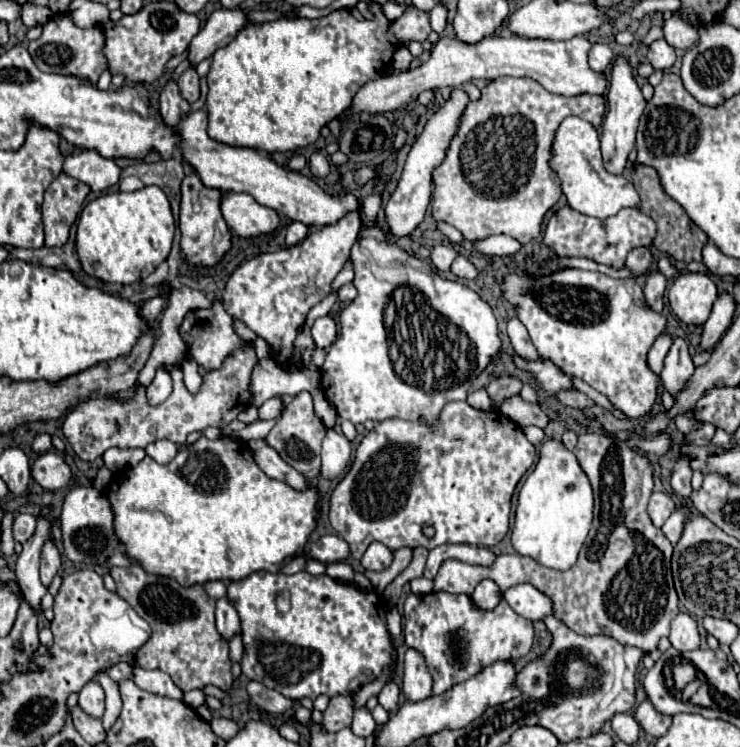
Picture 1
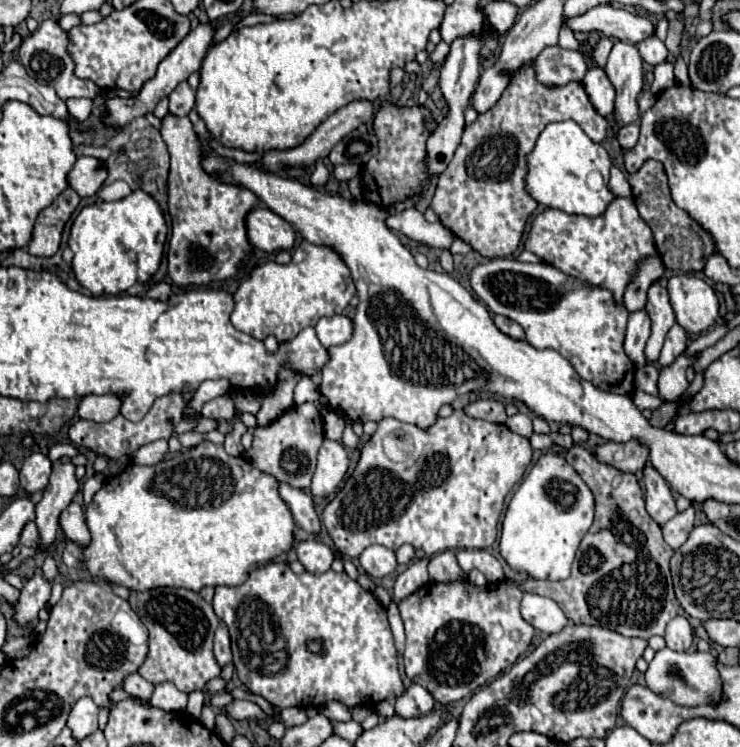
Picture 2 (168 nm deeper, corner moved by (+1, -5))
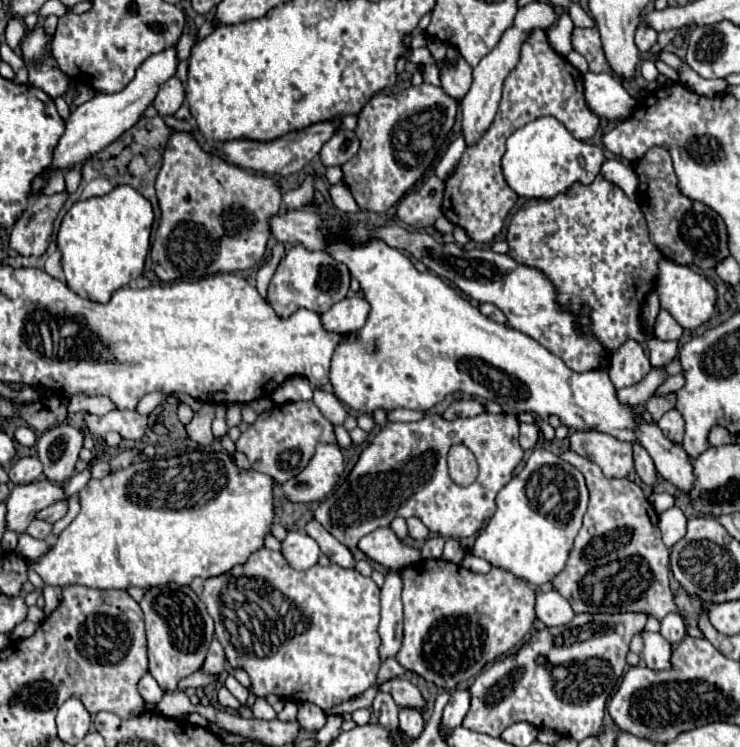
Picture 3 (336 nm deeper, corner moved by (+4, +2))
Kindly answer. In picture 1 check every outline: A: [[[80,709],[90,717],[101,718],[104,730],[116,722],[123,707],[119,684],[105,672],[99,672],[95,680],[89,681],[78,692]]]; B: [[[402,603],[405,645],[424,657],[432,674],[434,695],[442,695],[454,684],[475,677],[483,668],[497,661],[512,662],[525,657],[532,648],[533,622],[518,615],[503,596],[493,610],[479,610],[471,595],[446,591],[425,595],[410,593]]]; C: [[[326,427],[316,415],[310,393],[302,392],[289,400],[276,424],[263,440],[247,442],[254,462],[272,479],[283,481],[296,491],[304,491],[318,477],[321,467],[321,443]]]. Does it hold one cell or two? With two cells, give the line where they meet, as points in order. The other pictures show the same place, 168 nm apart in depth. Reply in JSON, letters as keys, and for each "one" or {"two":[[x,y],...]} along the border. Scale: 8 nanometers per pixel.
{"A":{"two":[[94,680],[104,693],[104,711],[100,717]]},"B":"one","C":{"two":[[263,440],[286,462],[308,482]]}}

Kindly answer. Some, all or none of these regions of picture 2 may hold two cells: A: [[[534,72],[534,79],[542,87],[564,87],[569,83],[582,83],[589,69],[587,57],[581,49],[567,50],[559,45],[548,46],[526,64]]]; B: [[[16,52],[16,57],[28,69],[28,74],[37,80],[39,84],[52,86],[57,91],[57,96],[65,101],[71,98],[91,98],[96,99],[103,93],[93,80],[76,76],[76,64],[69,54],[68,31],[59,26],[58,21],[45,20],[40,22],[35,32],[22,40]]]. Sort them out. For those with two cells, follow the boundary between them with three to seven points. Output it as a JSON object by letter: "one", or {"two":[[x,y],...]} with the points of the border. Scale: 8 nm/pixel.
{"A":"one","B":"one"}

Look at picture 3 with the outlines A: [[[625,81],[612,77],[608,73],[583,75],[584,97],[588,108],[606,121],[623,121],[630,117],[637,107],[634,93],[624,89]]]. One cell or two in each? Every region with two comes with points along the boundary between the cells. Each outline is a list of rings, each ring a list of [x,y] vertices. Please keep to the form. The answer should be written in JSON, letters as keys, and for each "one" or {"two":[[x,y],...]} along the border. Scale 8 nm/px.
{"A":"one"}

